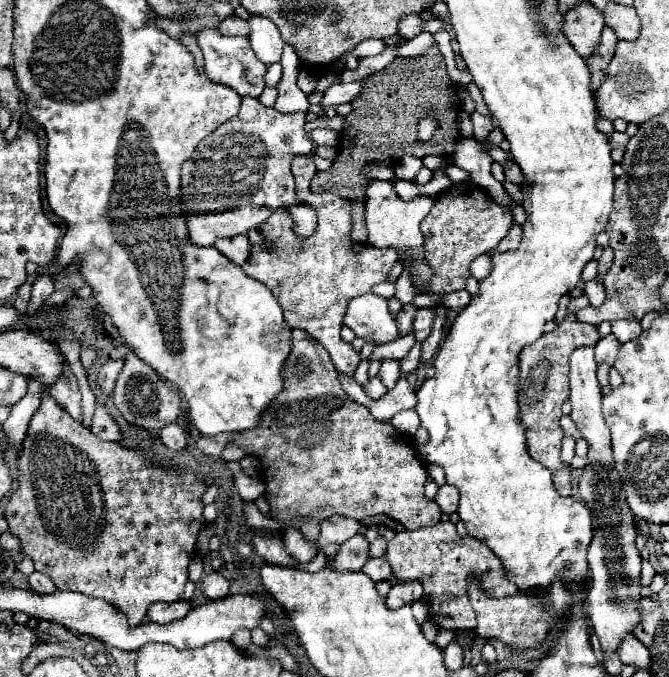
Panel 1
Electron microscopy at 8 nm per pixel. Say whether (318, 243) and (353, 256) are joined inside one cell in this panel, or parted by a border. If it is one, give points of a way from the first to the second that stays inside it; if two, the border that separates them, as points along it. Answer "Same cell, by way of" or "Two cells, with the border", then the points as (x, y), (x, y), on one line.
Same cell, by way of (339, 249)

